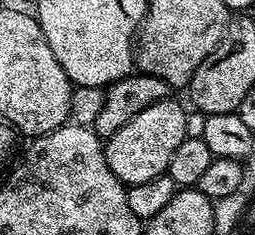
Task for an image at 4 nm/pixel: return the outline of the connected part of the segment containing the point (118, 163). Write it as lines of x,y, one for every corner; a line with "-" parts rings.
175,98
154,102
154,106
146,106
142,114
134,114
134,118
130,118
122,130
107,137
104,153
110,170
114,170
116,177
126,186
150,182
150,178
165,175
170,158
174,158
174,150
178,150
178,146
182,146
182,142
190,135
186,128
187,116
186,108

